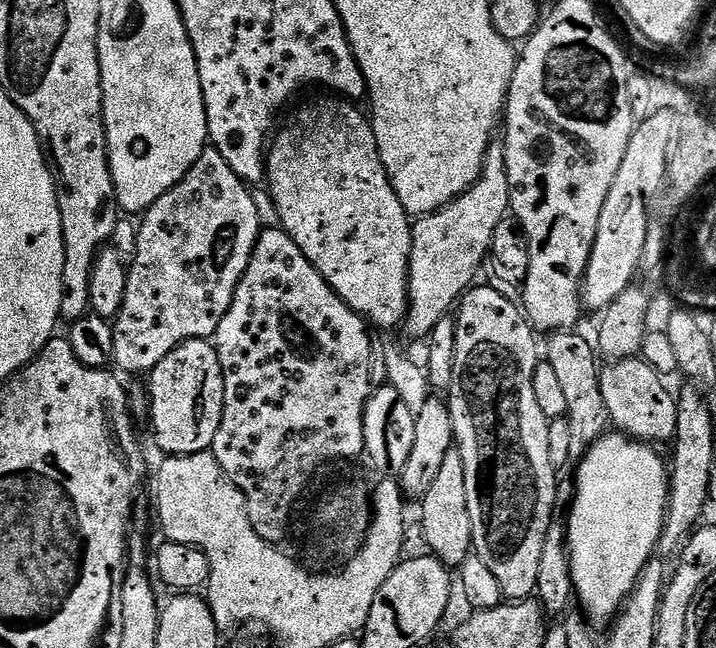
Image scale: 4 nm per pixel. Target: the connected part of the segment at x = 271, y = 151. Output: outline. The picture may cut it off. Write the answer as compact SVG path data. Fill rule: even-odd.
M344 98L332 99L336 100L316 100L298 109L296 121L275 133L266 152L266 187L278 206L280 227L326 283L375 327L397 327L403 325L408 315L412 224L408 211L398 202L386 166L382 166L371 119L352 105L355 103Z

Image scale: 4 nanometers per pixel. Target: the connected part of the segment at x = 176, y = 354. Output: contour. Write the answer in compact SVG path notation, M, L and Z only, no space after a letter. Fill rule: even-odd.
M187 340L179 344L150 373L152 381L146 384L152 416L152 432L156 435L156 444L168 456L189 456L207 452L218 434L218 426L224 413L224 375L218 362L215 347L208 340Z

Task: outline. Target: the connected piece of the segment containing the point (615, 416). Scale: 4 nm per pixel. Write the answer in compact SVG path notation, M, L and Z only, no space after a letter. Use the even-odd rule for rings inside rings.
M642 358L618 360L607 365L600 374L602 398L606 398L609 421L621 433L641 442L671 441L678 426L676 396L668 393L665 377L655 372Z

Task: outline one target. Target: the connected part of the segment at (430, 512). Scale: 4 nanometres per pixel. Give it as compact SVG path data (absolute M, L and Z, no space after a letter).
M453 450L446 454L442 467L434 478L430 490L422 497L420 524L424 527L427 551L437 556L449 569L459 569L468 556L473 555L470 506L466 506L466 466L462 466L462 454Z

